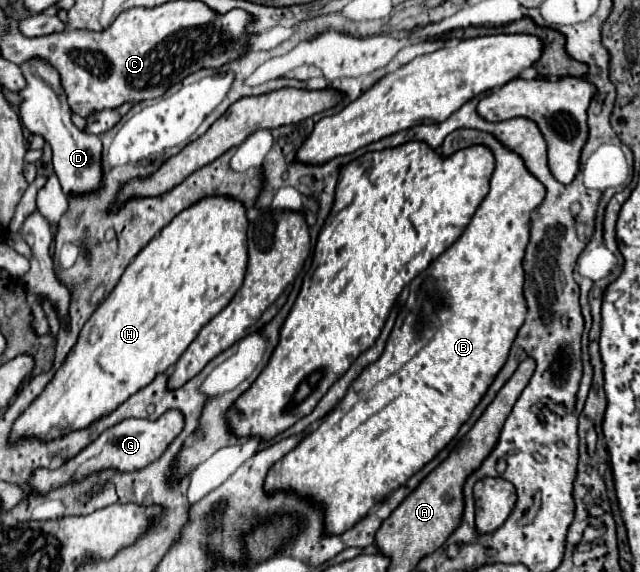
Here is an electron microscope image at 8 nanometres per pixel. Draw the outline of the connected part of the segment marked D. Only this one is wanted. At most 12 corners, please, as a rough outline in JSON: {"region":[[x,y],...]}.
{"region":[[21,63],[21,123],[53,147],[63,193],[101,187],[101,139],[71,121],[59,73]]}

